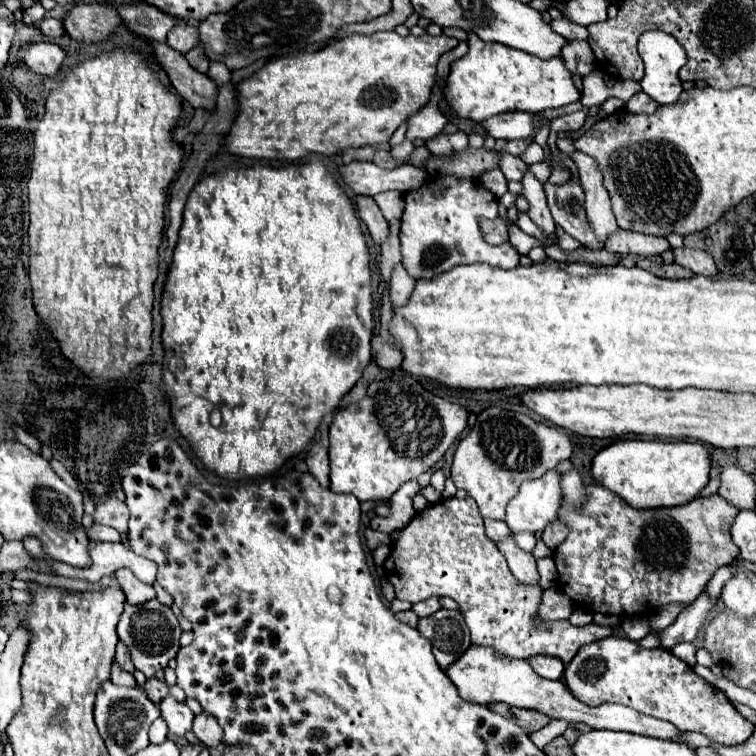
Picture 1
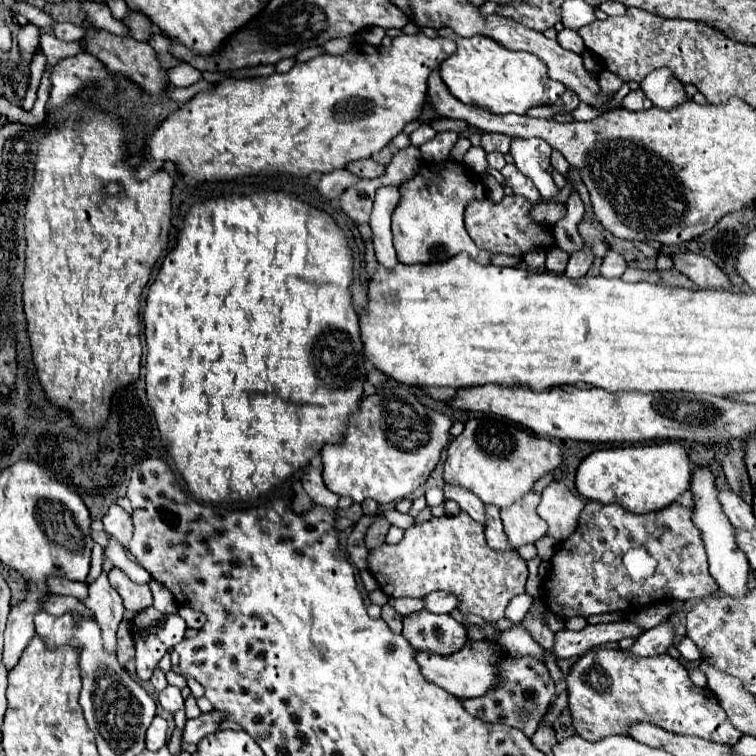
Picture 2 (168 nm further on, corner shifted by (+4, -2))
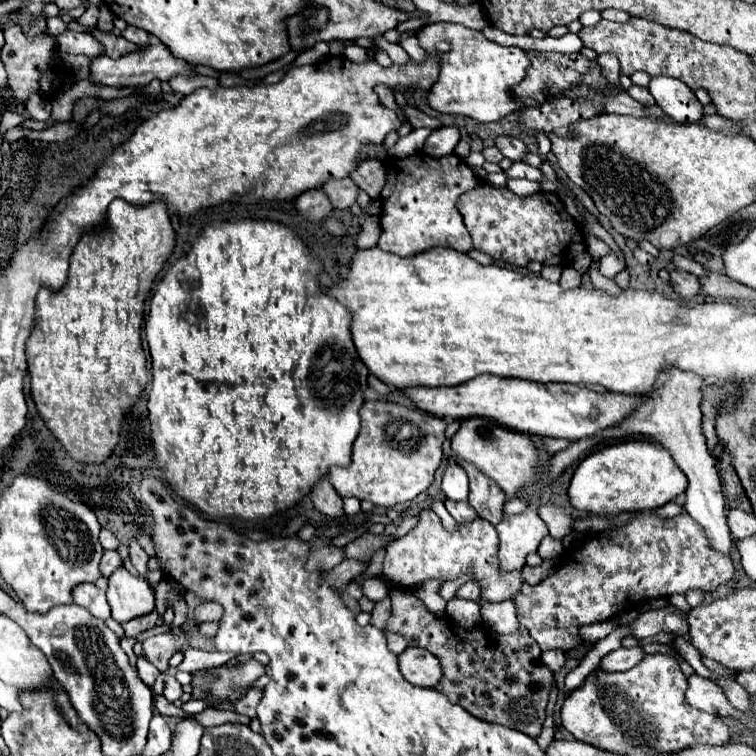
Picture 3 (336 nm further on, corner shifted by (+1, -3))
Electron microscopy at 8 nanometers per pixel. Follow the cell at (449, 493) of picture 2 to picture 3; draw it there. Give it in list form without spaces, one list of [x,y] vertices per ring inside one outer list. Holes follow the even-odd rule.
[[[453,461],[447,463],[445,473],[443,473],[443,491],[453,501],[467,501],[469,483],[467,483],[467,473],[461,465]]]

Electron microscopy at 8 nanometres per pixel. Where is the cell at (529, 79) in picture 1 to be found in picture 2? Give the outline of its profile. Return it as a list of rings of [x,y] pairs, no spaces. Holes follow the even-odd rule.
[[[440,28],[438,32],[440,36],[452,38],[458,44],[454,56],[442,62],[440,76],[448,86],[450,94],[464,104],[486,108],[492,114],[526,114],[534,106],[558,102],[566,92],[566,86],[562,82],[548,78],[546,66],[530,52],[506,50],[504,46],[486,36],[462,38],[448,28]]]

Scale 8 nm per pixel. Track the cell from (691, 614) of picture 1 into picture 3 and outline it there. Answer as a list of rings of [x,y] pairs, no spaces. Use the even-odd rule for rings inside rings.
[[[641,645],[633,647],[633,649],[617,649],[617,651],[611,651],[607,653],[601,663],[599,663],[599,669],[605,671],[605,673],[613,673],[613,671],[629,671],[631,667],[635,667],[639,663],[639,659],[643,659],[643,651],[641,651]]]

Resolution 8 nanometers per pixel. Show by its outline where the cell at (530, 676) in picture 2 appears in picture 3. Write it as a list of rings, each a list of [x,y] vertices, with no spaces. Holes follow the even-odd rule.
[[[391,589],[389,597],[391,617],[383,633],[399,633],[407,639],[409,647],[427,649],[439,659],[443,677],[433,687],[435,691],[445,693],[451,703],[461,705],[477,719],[517,729],[529,737],[541,733],[549,693],[553,689],[553,673],[543,665],[539,645],[523,631],[523,627],[507,635],[497,633],[485,623],[463,629],[447,615],[433,615],[411,591]]]

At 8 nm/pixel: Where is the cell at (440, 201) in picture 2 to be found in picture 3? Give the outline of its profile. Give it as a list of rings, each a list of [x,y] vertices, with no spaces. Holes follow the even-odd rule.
[[[417,153],[405,159],[387,157],[383,167],[387,183],[381,189],[381,237],[377,247],[401,257],[415,255],[431,247],[451,247],[463,253],[473,247],[455,203],[461,193],[477,185],[477,177],[461,157],[447,155],[433,159]]]

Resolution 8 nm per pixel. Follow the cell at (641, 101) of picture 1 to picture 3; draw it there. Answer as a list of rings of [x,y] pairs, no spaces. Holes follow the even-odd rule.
[[[631,85],[629,89],[627,89],[627,93],[635,99],[635,101],[639,101],[641,105],[655,105],[655,101],[653,101],[653,97],[651,97],[651,93],[649,93],[649,89],[647,87],[639,87],[639,85]]]

